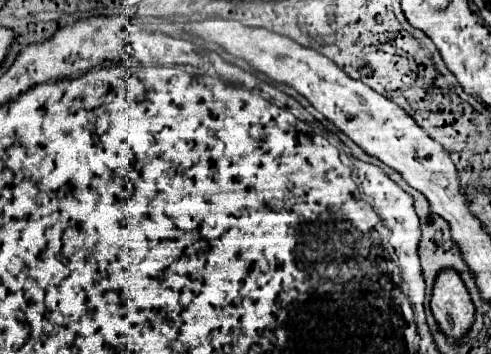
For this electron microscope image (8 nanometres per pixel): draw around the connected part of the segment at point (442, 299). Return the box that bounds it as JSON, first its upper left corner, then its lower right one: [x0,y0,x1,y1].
[430,270,474,338]

